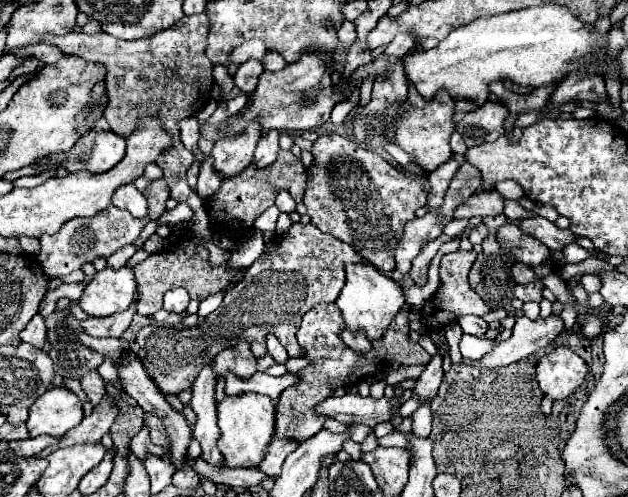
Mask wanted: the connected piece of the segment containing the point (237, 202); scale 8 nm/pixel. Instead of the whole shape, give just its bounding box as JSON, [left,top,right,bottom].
[206,150,306,236]

